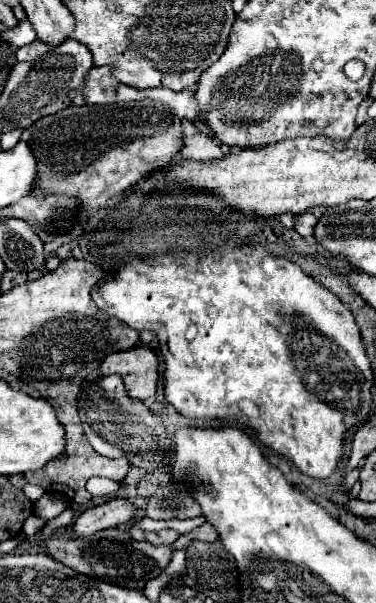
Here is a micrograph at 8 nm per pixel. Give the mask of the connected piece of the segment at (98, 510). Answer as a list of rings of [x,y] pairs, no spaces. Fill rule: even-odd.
[[[123,496],[109,498],[107,502],[91,506],[85,512],[81,512],[77,520],[71,524],[71,532],[75,536],[91,536],[99,530],[127,524],[133,520],[133,516],[135,516],[135,506],[127,498]]]

